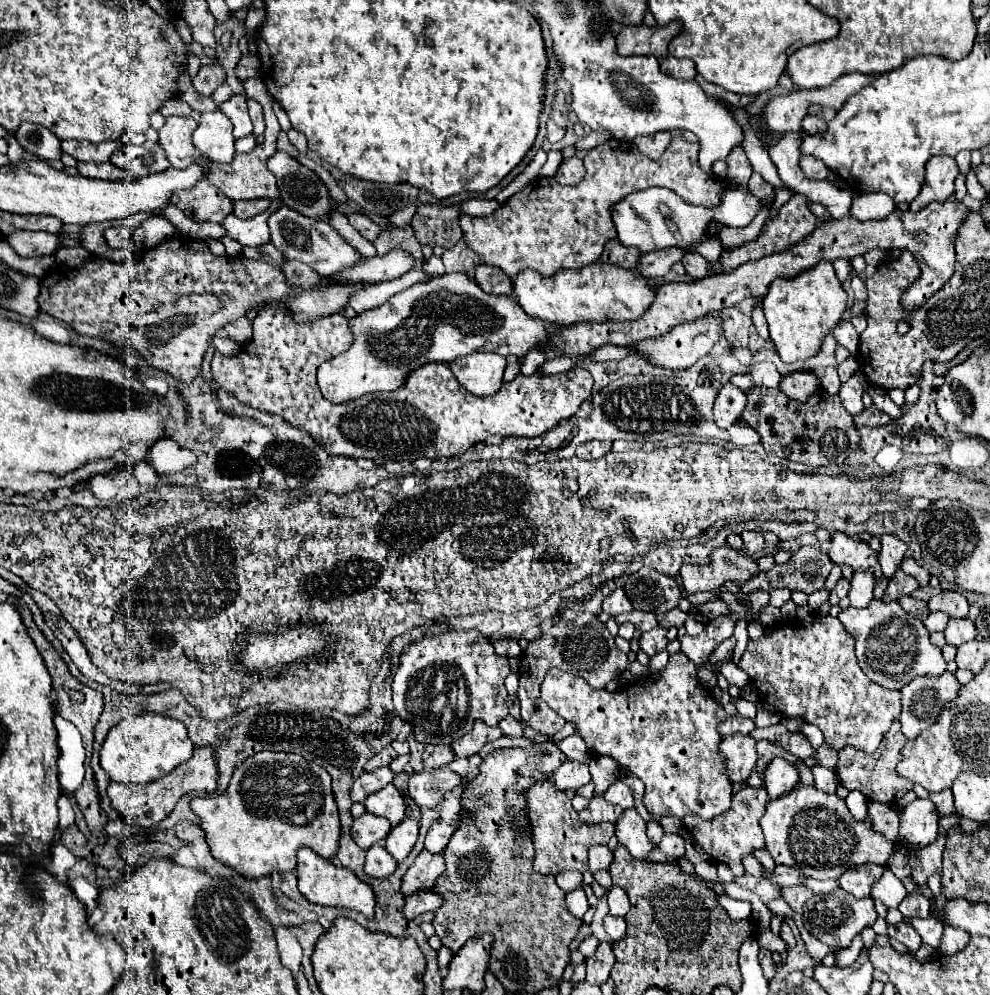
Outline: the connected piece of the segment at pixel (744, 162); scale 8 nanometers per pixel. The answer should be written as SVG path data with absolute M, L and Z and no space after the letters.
M738 146L738 148L734 148L734 152L730 152L730 156L726 158L726 164L728 164L728 176L726 176L726 180L730 182L730 184L748 184L748 180L750 180L750 172L752 172L752 166L750 166L750 162L748 162L748 158L746 158L746 152L744 152L744 148L742 146Z

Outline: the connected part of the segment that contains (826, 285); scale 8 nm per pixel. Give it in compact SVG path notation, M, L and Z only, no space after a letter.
M822 260L790 280L774 280L770 292L762 300L762 310L782 362L806 360L820 350L822 338L840 322L842 312L846 310L846 292L842 290L832 264Z

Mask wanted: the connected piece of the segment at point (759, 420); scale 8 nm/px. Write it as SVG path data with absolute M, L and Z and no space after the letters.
M764 386L746 390L746 398L748 404L742 412L742 420L760 434L762 446L768 454L802 462L812 468L838 466L860 442L852 414L842 408L838 396L828 394L824 388L818 388L806 402L790 400L780 388Z

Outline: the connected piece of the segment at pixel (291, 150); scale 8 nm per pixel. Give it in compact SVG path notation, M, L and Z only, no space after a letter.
M279 132L276 148L277 150L286 152L293 157L297 157L299 154L298 150L290 143L286 132Z

